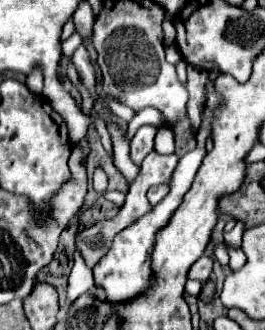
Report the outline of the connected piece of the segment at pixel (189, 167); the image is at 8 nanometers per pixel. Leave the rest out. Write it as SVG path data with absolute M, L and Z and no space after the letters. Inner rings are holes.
M213 87L207 89L207 101L205 101L205 113L203 113L203 123L201 123L201 129L197 133L197 147L193 151L189 151L185 157L181 157L181 161L177 163L175 171L173 171L173 177L171 177L171 183L169 183L169 193L165 195L165 199L161 203L157 203L149 213L145 213L145 217L137 219L133 225L129 225L127 229L123 229L117 237L115 237L115 243L111 245L109 253L93 267L93 275L95 275L95 283L101 285L105 291L107 291L107 299L111 303L125 303L125 301L131 301L133 297L139 297L141 293L145 293L147 289L153 287L153 281L155 281L155 273L151 269L151 253L153 253L153 245L155 245L155 235L159 233L159 229L163 229L171 215L175 213L175 209L181 205L185 193L191 189L191 183L193 183L193 177L205 157L205 141L207 141L207 135L211 133L211 121L213 121L213 111L217 109L217 101L219 95Z

